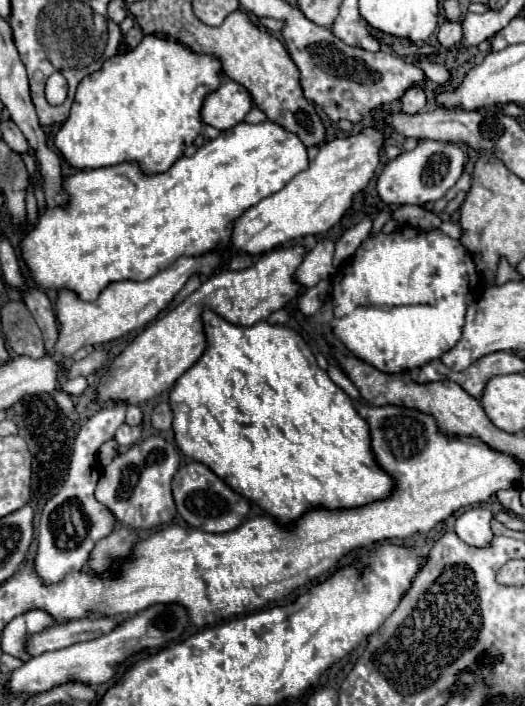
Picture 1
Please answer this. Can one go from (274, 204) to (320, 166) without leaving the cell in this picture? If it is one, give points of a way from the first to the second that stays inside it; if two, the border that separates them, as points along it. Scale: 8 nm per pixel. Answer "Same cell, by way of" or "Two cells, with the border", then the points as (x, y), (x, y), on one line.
Same cell, by way of (275, 206), (318, 192)

